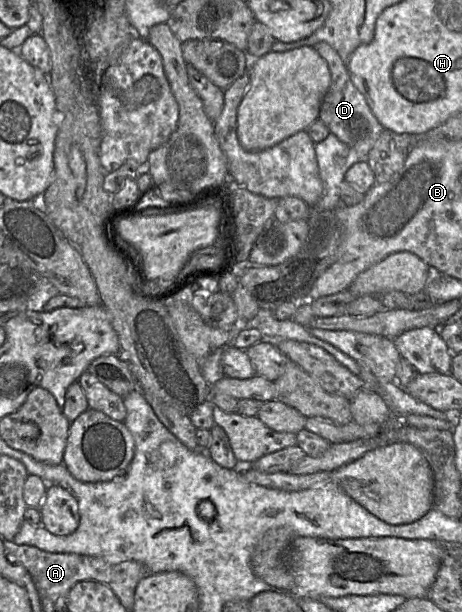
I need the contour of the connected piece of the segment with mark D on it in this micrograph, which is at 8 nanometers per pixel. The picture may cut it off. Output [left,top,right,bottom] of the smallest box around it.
[313,41,384,161]

